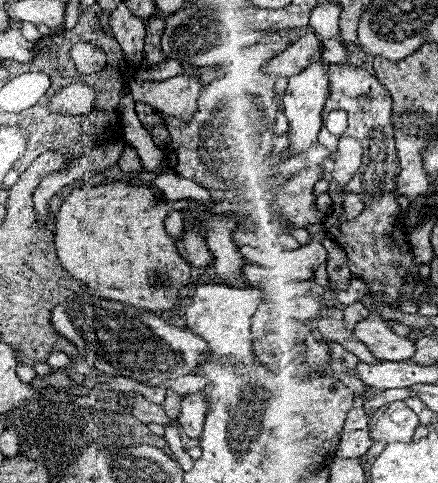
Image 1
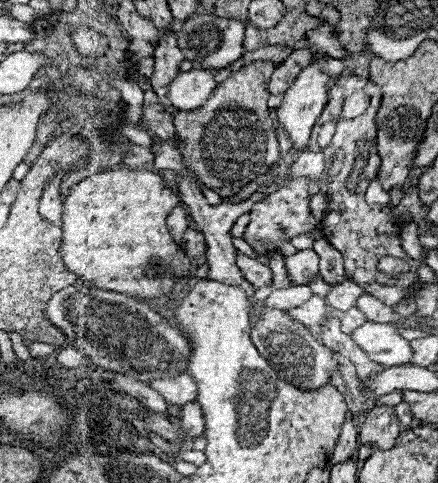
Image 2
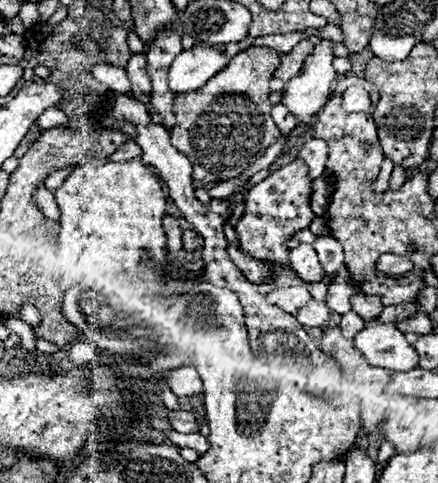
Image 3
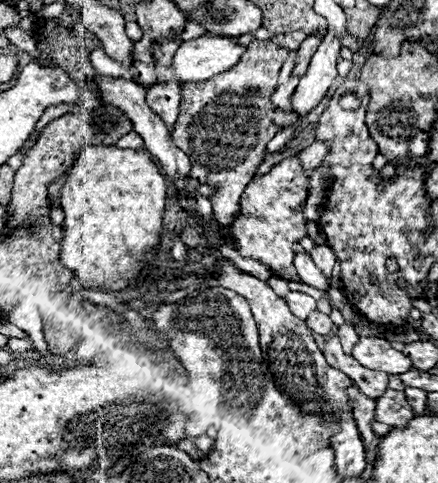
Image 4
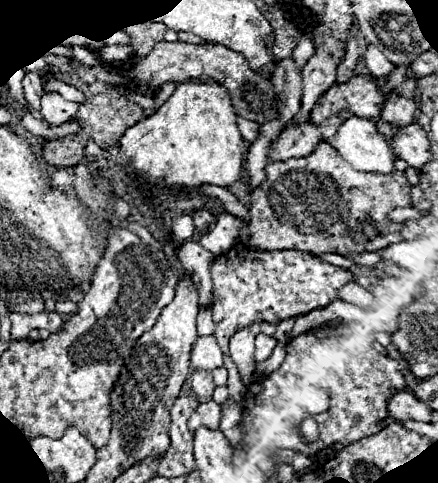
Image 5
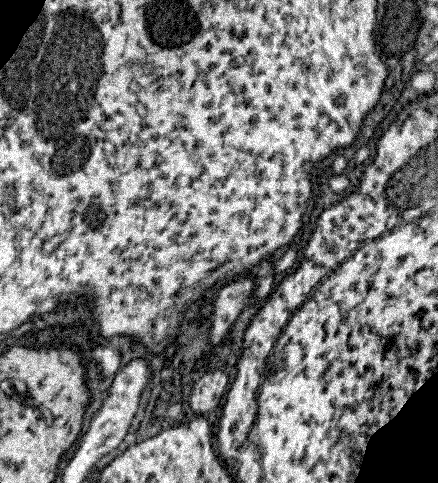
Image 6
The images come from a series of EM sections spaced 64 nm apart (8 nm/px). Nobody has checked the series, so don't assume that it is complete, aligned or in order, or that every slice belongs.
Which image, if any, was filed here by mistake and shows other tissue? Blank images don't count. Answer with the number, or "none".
6

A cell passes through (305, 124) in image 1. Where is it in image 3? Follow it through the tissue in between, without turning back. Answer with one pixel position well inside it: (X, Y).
(306, 95)

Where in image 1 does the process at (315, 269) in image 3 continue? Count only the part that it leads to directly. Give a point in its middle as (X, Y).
(297, 265)

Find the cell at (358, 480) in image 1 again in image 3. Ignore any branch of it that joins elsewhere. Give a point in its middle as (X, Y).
(360, 479)

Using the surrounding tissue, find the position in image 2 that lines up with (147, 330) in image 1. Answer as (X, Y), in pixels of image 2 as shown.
(144, 325)

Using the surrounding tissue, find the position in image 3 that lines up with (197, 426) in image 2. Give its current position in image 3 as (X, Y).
(203, 414)

